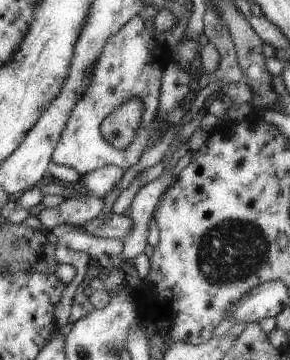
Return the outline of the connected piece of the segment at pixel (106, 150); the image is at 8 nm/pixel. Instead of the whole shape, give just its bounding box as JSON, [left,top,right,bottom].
[53,16,164,176]

